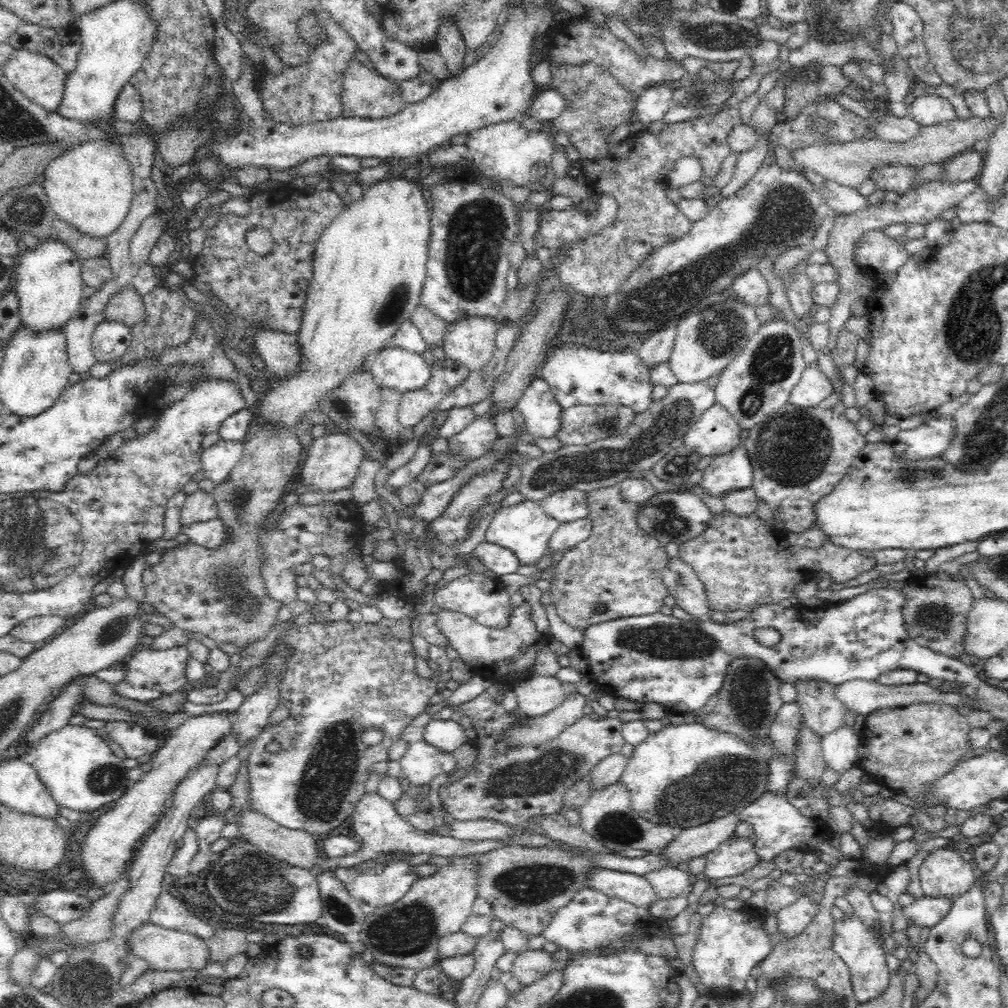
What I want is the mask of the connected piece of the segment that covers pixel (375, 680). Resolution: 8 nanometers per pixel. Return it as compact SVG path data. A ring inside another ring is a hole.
M384 617L378 623L362 622L356 626L342 619L327 625L318 622L307 626L295 625L284 634L283 640L293 648L293 653L287 660L287 671L279 684L279 703L291 711L282 721L264 726L255 737L248 758L249 810L288 829L311 835L329 833L352 815L365 794L372 765L389 760L389 748L401 740L406 726L416 720L429 699L437 699L438 688L436 682L430 682L416 672L412 627L408 619ZM366 727L376 727L383 733L383 740L374 747L368 747L362 741ZM271 743L280 744L280 750L276 753L267 751Z

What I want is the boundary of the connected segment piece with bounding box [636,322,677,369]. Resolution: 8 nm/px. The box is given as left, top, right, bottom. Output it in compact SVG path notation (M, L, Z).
M674 322L666 324L658 331L654 331L652 336L648 336L648 339L636 350L644 366L650 369L654 364L669 360L675 344L676 332L677 326Z

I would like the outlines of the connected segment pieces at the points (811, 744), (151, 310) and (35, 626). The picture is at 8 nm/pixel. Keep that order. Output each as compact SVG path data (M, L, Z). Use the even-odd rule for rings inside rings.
M804 722L800 724L799 737L795 747L796 767L804 779L818 783L825 768L821 737L817 736Z
M157 285L143 298L146 316L142 322L131 328L133 338L128 350L120 358L116 358L108 364L101 364L96 361L88 368L90 376L104 379L112 370L116 370L116 368L120 368L124 364L134 364L134 360L138 360L138 358L142 358L146 354L163 350L164 346L186 344L193 335L193 325L197 318L197 312L206 312L210 316L211 308L204 308L200 304L192 303L181 290L169 290L164 286Z
M56 615L32 617L16 624L8 634L26 642L42 645L66 627L64 622L65 618Z

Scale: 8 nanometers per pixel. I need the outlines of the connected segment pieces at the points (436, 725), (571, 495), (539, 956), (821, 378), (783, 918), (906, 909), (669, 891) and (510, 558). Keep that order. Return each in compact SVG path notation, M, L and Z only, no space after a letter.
M431 719L424 727L424 740L432 747L452 753L469 740L466 727L452 719Z
M574 487L557 490L545 496L539 500L539 505L548 516L560 523L570 522L576 518L587 518L589 515L587 491Z
M532 950L518 954L510 969L511 973L522 983L524 986L534 984L537 980L546 976L552 969L556 959L553 953L542 950Z
M817 361L810 363L789 395L788 404L796 408L818 408L833 392L830 380L820 371Z
M805 895L800 897L794 904L789 904L777 912L779 931L785 938L800 934L808 926L808 922L816 916L816 912L818 905L812 903L812 899Z
M924 895L916 898L911 904L902 907L901 912L916 922L918 926L928 926L932 928L938 924L946 913L950 910L953 900L948 897L930 897Z
M672 866L654 870L648 873L648 876L645 876L645 878L654 887L662 901L665 901L667 898L676 898L682 894L682 891L693 880L690 875Z
M482 542L473 550L475 557L497 576L512 574L520 566L514 552L490 542Z

